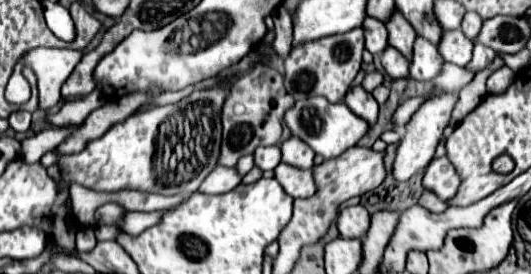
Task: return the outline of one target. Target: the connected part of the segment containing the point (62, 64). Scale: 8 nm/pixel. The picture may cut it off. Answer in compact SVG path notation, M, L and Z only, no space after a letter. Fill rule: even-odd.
M33 49L21 63L35 69L39 79L39 109L49 111L61 101L61 85L81 61L83 51L73 49Z

